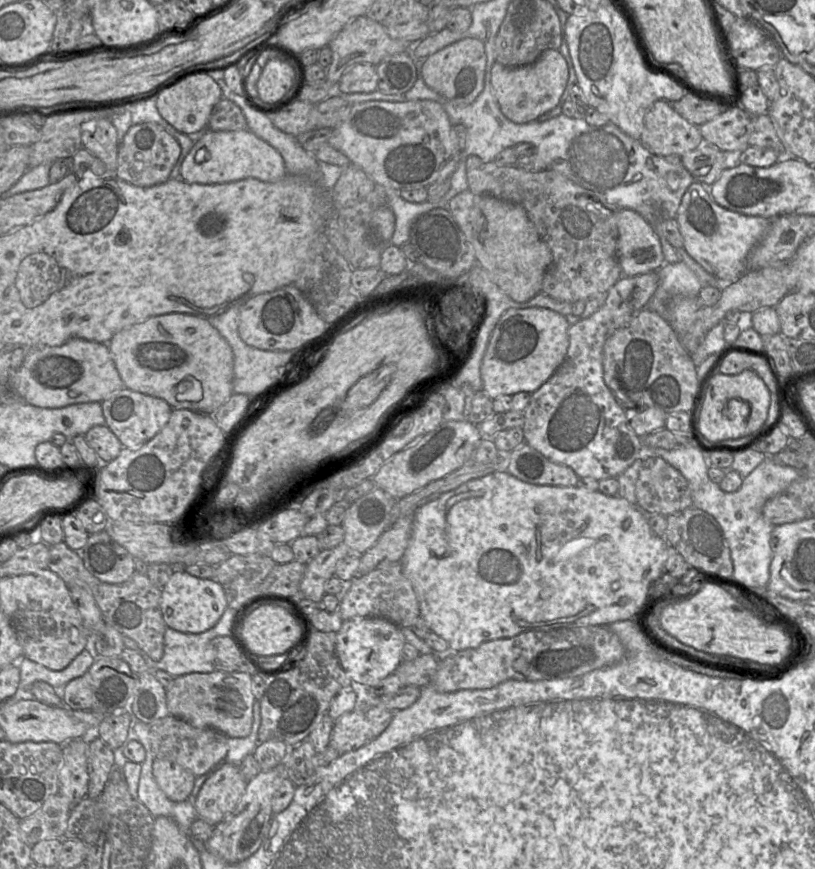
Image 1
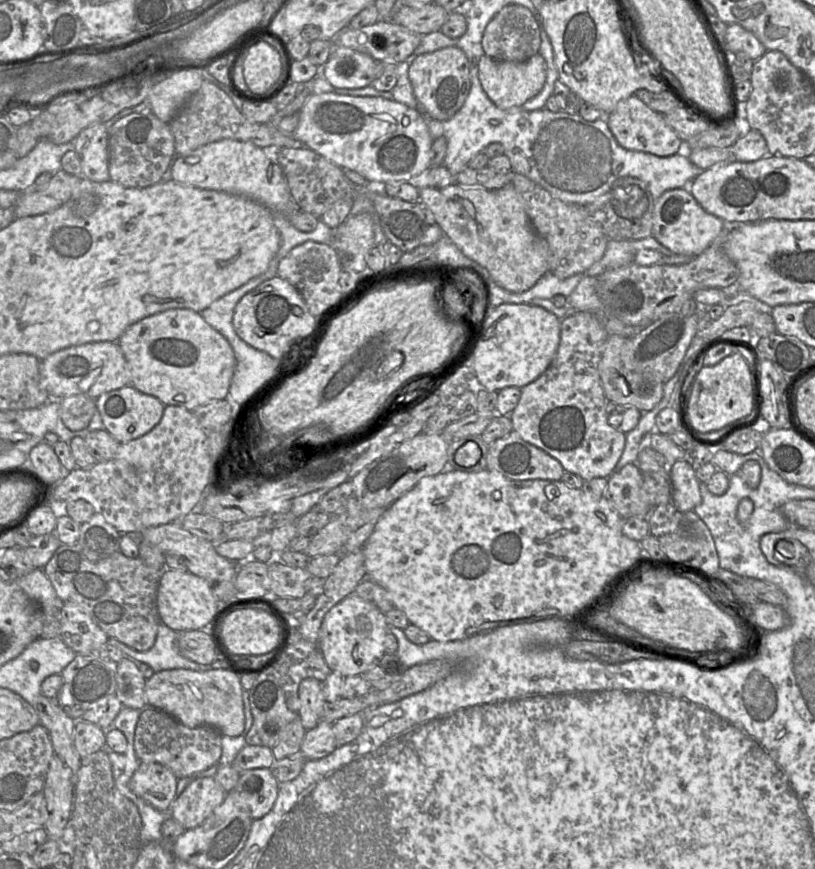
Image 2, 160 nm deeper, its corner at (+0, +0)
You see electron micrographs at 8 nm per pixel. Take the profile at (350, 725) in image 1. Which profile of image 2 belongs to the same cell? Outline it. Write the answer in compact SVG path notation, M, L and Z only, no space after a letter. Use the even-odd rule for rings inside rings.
M320 721L316 727L307 730L302 741L300 754L307 760L315 760L332 753L338 747L333 723Z

